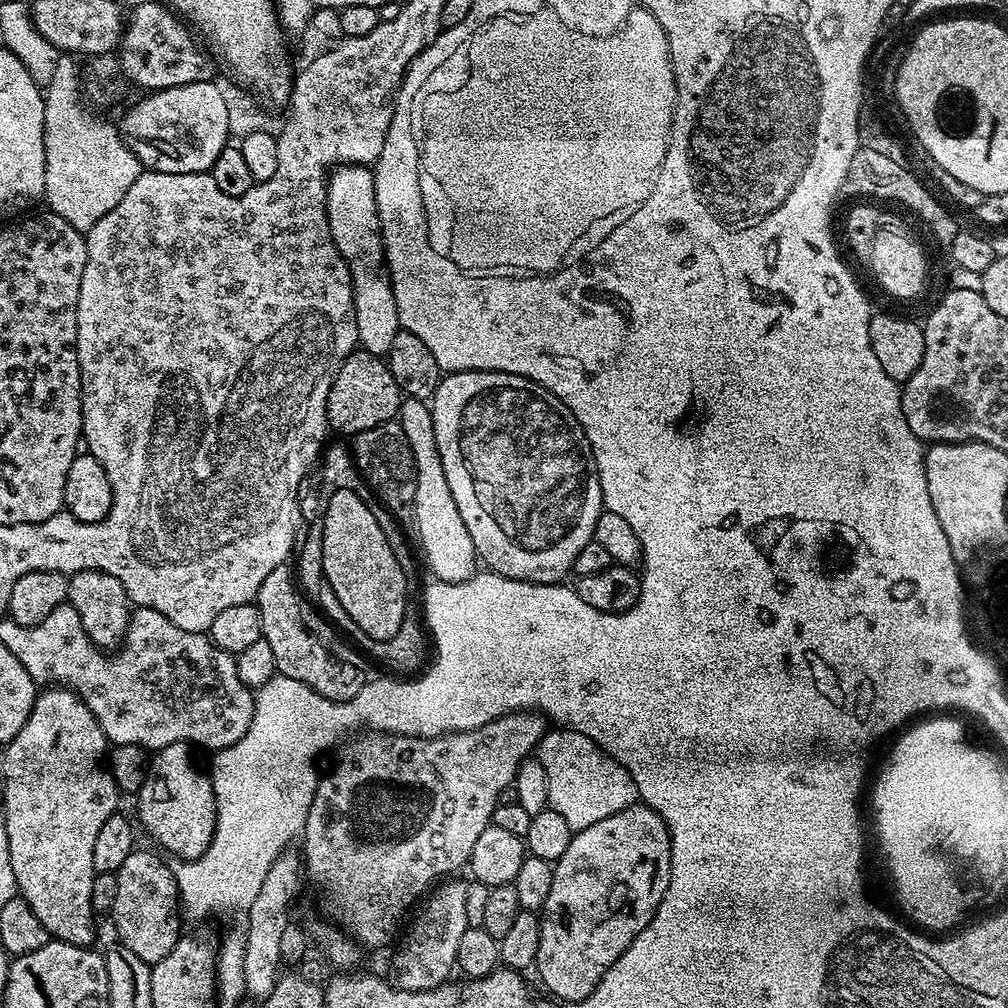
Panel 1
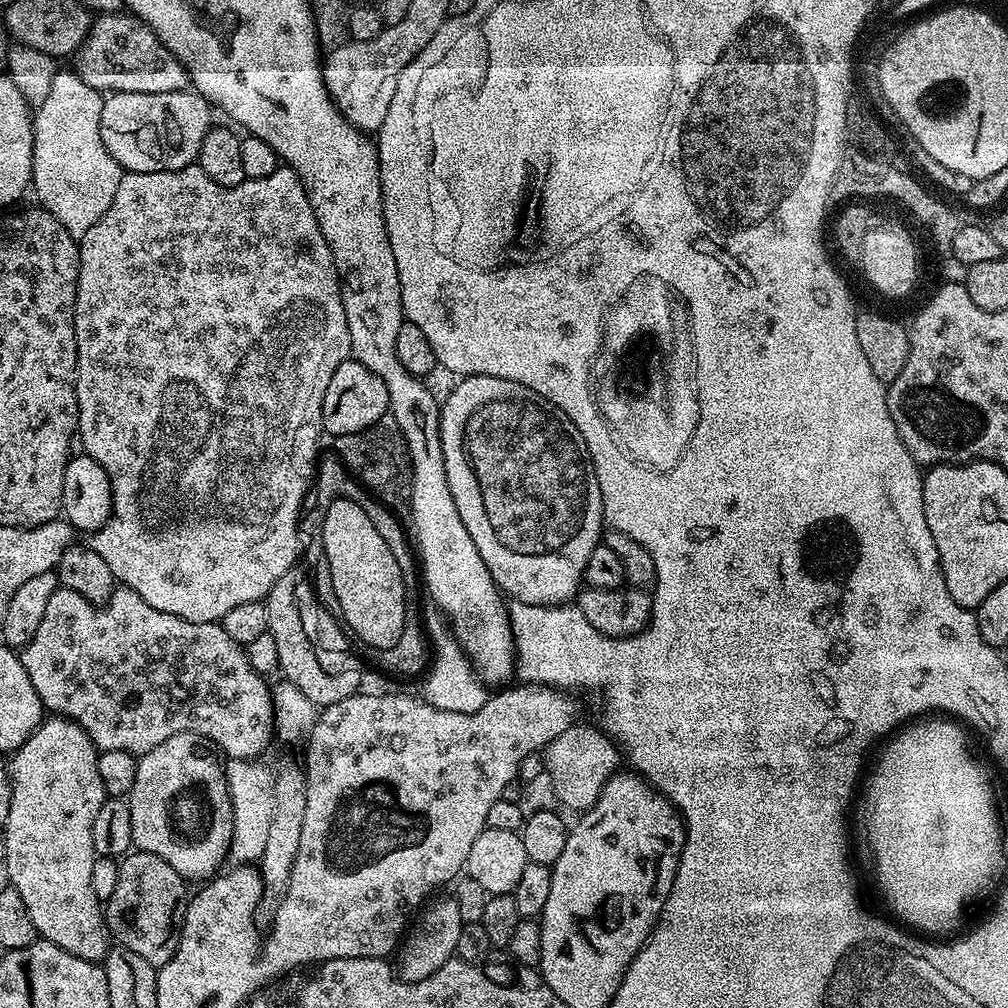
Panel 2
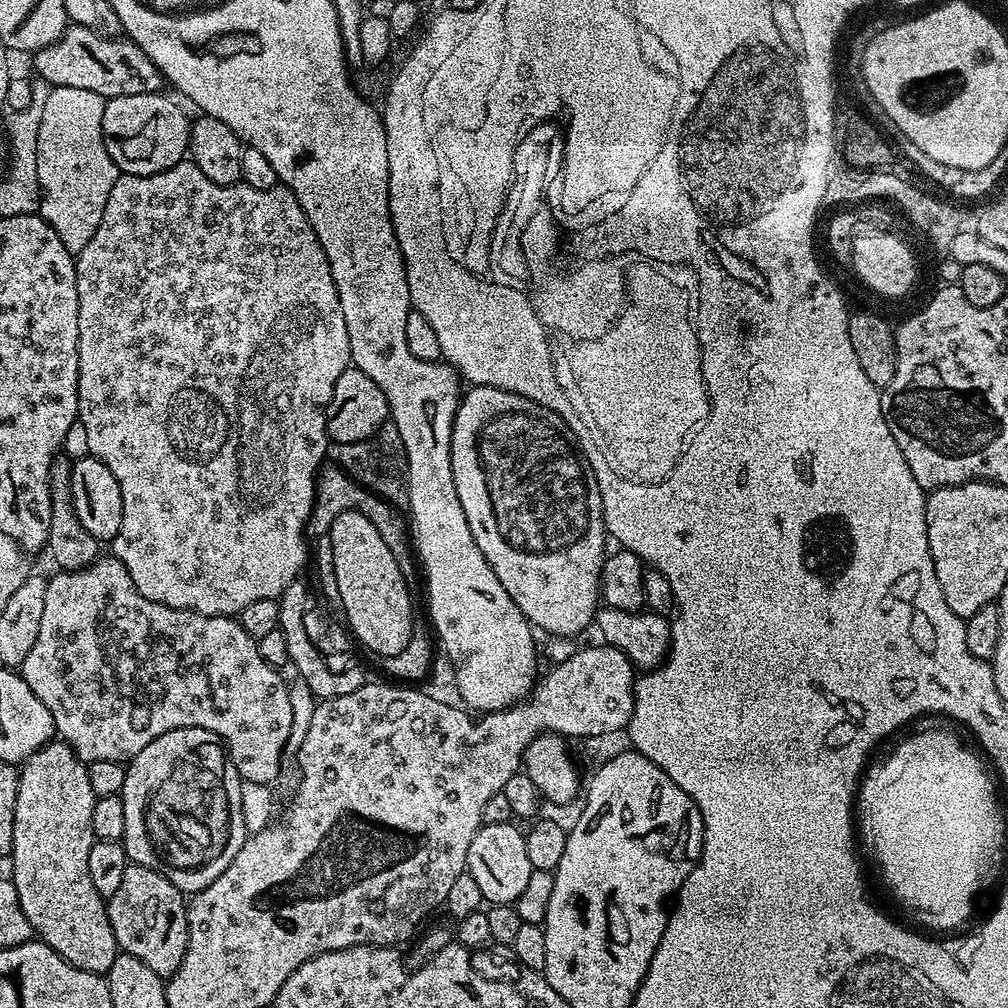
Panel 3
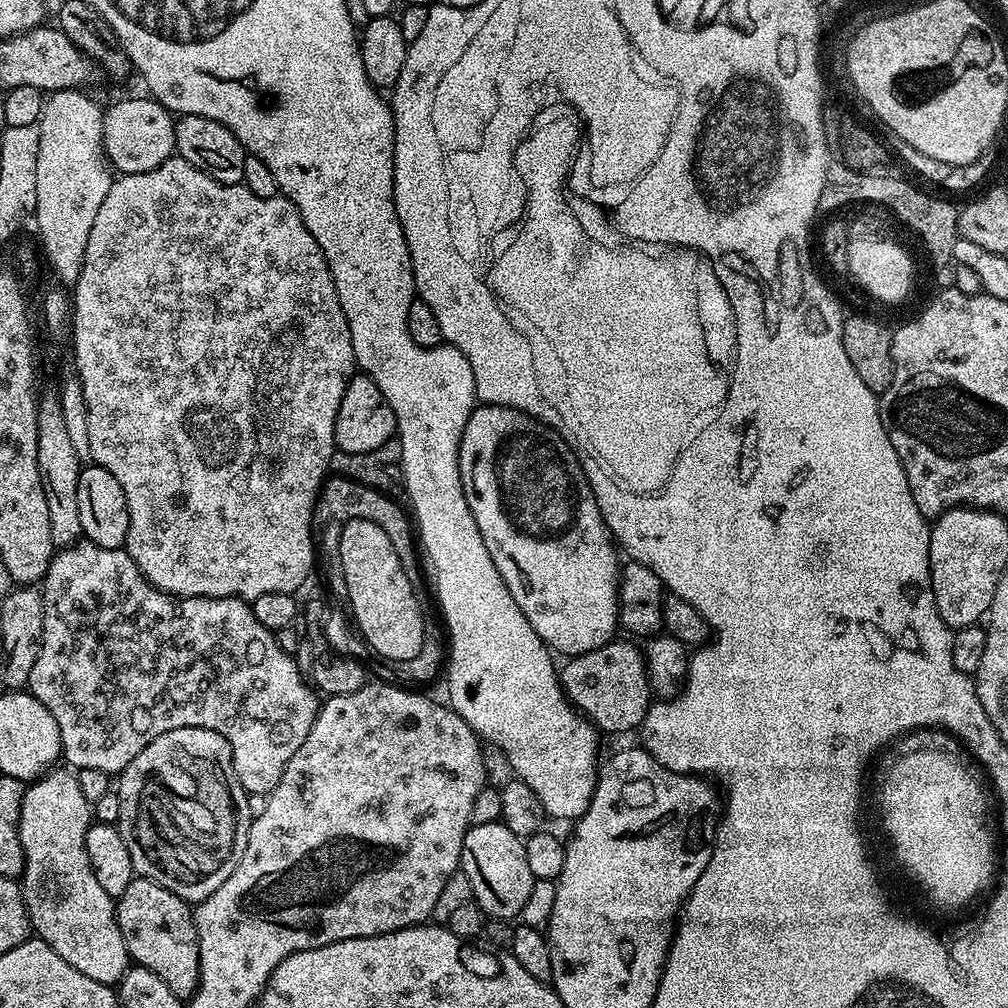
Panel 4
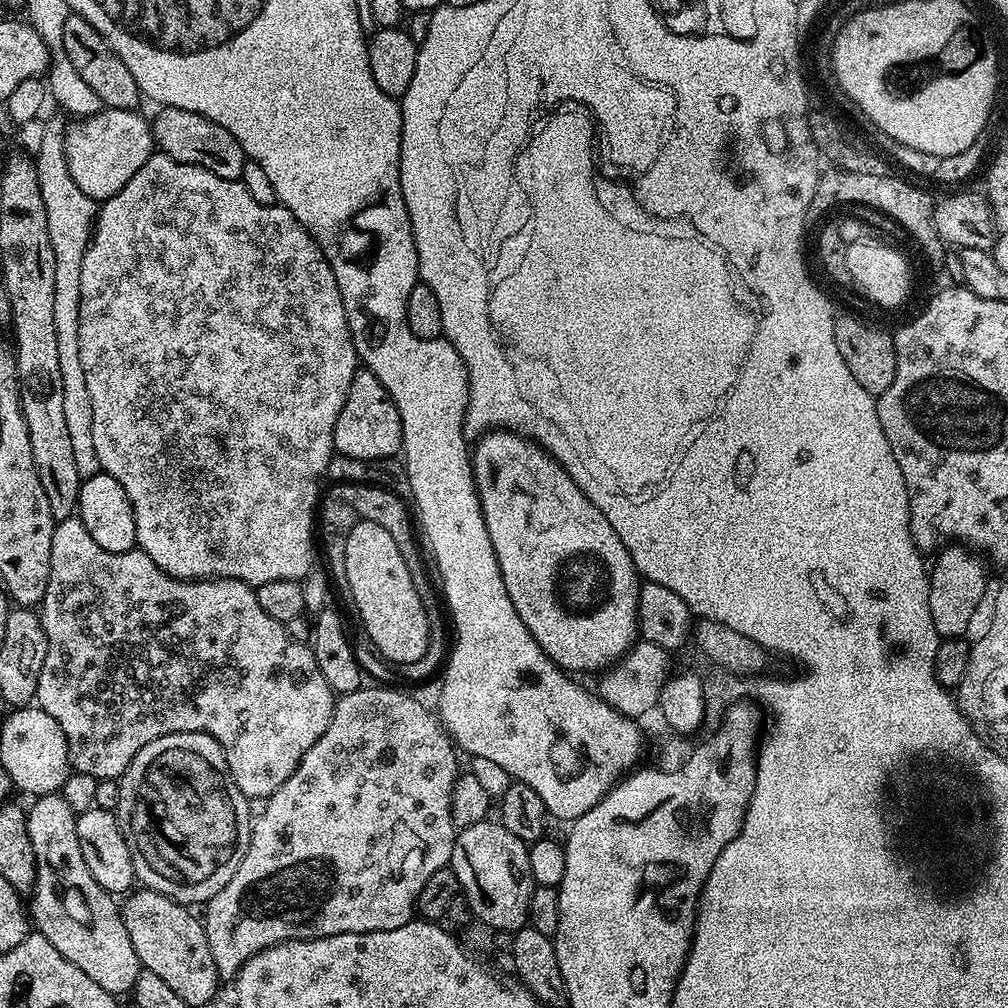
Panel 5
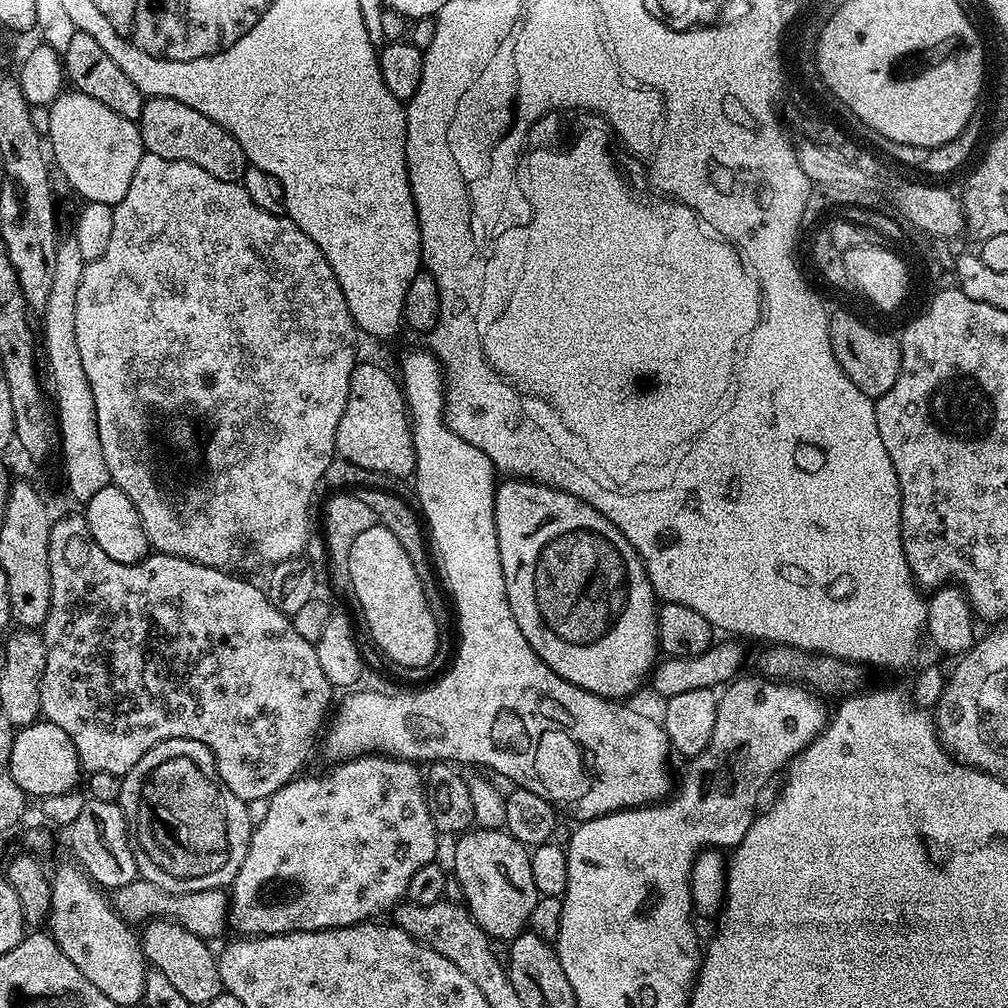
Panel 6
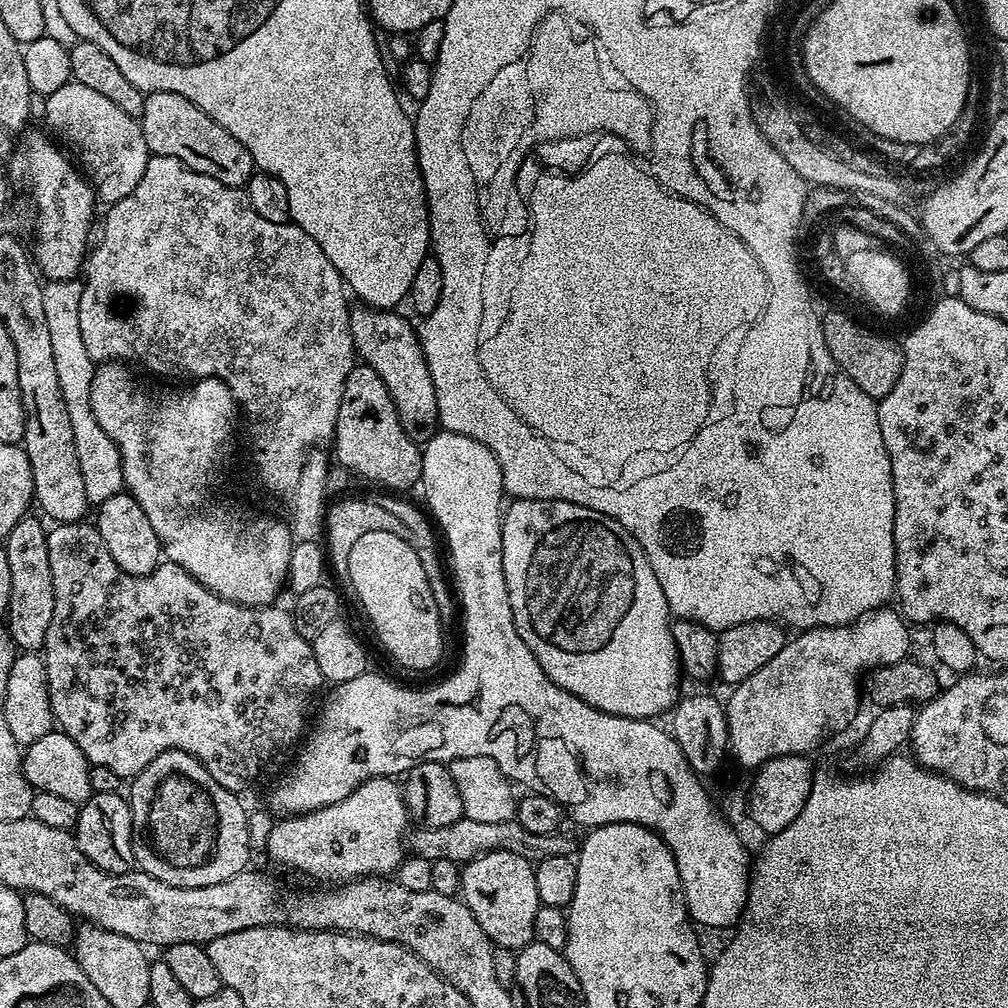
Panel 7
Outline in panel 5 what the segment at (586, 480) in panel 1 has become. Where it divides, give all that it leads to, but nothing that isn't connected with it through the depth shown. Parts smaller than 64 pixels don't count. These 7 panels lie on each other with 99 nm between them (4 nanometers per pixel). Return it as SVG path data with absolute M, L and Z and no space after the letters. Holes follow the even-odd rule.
M507 430L485 432L475 441L470 455L472 457L472 481L476 483L476 493L482 506L486 530L490 534L490 542L494 546L494 554L498 558L498 566L502 570L502 582L506 582L506 594L510 594L510 602L514 602L514 610L518 610L518 618L522 618L522 622L526 622L526 630L530 630L530 634L534 634L534 642L538 642L538 646L542 646L544 653L569 674L580 674L576 672L596 674L607 668L608 665L616 663L638 639L636 611L642 580L626 546L622 546L622 538L618 538L618 534L614 534L614 526L610 526L610 522L606 522L602 510L598 510L598 506L594 506L594 502L590 502L590 498L586 494L582 494L582 490L574 482L574 478L570 474L566 474L563 466L545 448L541 448L535 440L530 440L527 436L520 436L517 432Z

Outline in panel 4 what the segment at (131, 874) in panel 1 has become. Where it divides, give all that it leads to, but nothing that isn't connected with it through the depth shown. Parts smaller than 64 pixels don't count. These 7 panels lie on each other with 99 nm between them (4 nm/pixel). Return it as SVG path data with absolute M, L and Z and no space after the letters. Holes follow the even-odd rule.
M134 878L122 894L115 897L116 917L126 942L129 957L139 967L158 974L178 998L188 1001L198 987L200 978L200 947L196 933L196 917L189 901L178 898L158 882Z

